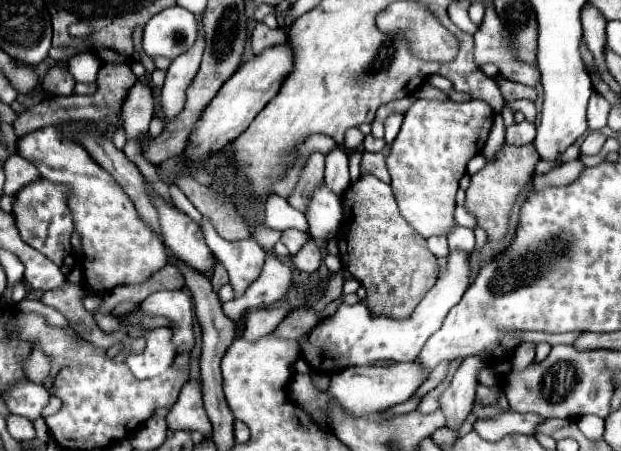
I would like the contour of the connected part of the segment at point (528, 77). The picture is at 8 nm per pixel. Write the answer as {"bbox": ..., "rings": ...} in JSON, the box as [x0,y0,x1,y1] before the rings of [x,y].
{"bbox":[474,16,540,86],"rings":[[[486,16],[474,34],[474,62],[476,66],[482,64],[496,64],[500,74],[506,80],[518,80],[526,86],[540,84],[540,70],[536,64],[518,64],[514,56],[510,56],[510,36],[506,36],[506,28],[498,16]]]}

